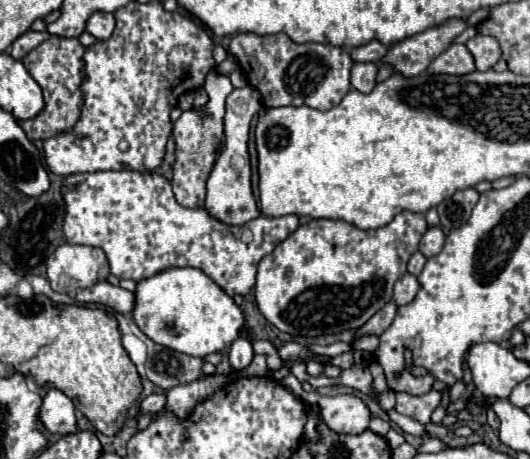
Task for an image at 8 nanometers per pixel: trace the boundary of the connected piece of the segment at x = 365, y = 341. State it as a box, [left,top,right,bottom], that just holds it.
[352,335,379,352]

